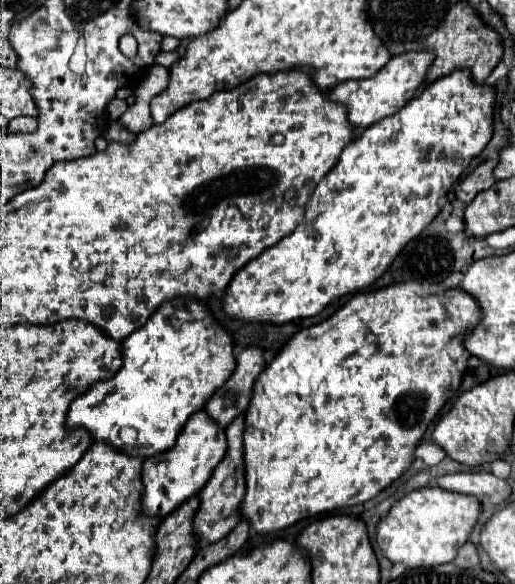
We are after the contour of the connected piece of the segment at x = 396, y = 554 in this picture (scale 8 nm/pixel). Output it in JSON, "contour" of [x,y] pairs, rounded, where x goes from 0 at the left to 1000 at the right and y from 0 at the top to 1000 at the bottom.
{"contour":[[[850,832],[812,836],[765,860],[757,877],[738,887],[730,901],[730,932],[761,966],[784,966],[788,973],[870,966],[909,925],[928,880],[932,860],[917,849],[858,839]]]}

